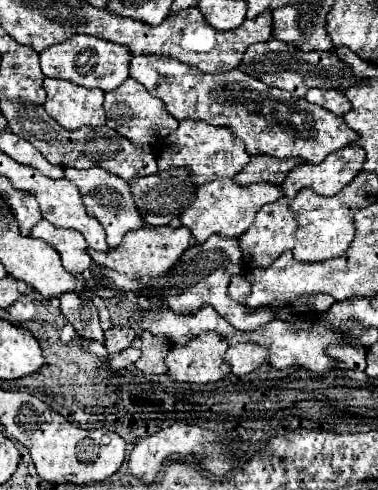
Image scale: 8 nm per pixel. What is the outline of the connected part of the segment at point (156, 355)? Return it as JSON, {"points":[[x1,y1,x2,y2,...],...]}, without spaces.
{"points":[[149,332,141,334,141,358,135,362,135,366,145,374,165,374,165,356,167,356,169,344,165,336,153,336]]}

